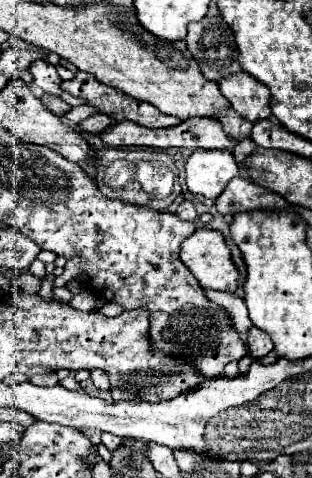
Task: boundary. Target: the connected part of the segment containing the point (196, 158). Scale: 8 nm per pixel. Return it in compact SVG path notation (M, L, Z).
M196 149L186 161L186 187L194 195L216 199L230 179L240 175L240 167L230 151Z

